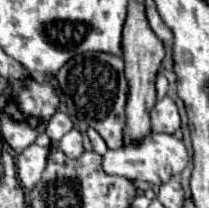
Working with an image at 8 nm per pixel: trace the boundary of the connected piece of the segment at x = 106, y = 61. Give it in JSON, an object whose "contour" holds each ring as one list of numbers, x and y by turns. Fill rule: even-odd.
{"contour":[[92,51,68,61,56,73,58,87,64,95,68,115,72,119,82,119,88,127,94,127,102,139,108,143,108,149,118,149,124,145,124,127,126,127,126,101,128,101,128,81,124,75,124,59,110,53]]}

